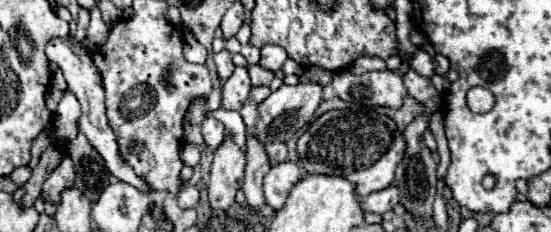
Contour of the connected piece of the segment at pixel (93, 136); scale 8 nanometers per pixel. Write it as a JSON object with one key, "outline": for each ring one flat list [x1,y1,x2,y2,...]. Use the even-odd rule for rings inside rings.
{"outline":[[56,38,56,44,48,44,46,48,46,56,50,62,56,62,66,78,68,90,72,90,82,106,82,116,78,120,78,128,86,134,88,142,100,152,100,156,106,160,106,166,110,170,110,174,130,186,134,186,140,192,152,192,152,188,148,186,148,182,140,176,136,176,136,172,132,170,132,166,122,158,120,148,118,148,118,138,116,132,112,130,108,118,106,118,106,106,104,106,104,88,102,88,102,78,98,68,92,62,92,54,90,48,80,48,80,50,66,50,66,44,60,44,60,38],[52,48,56,48,56,56,52,56]]}

